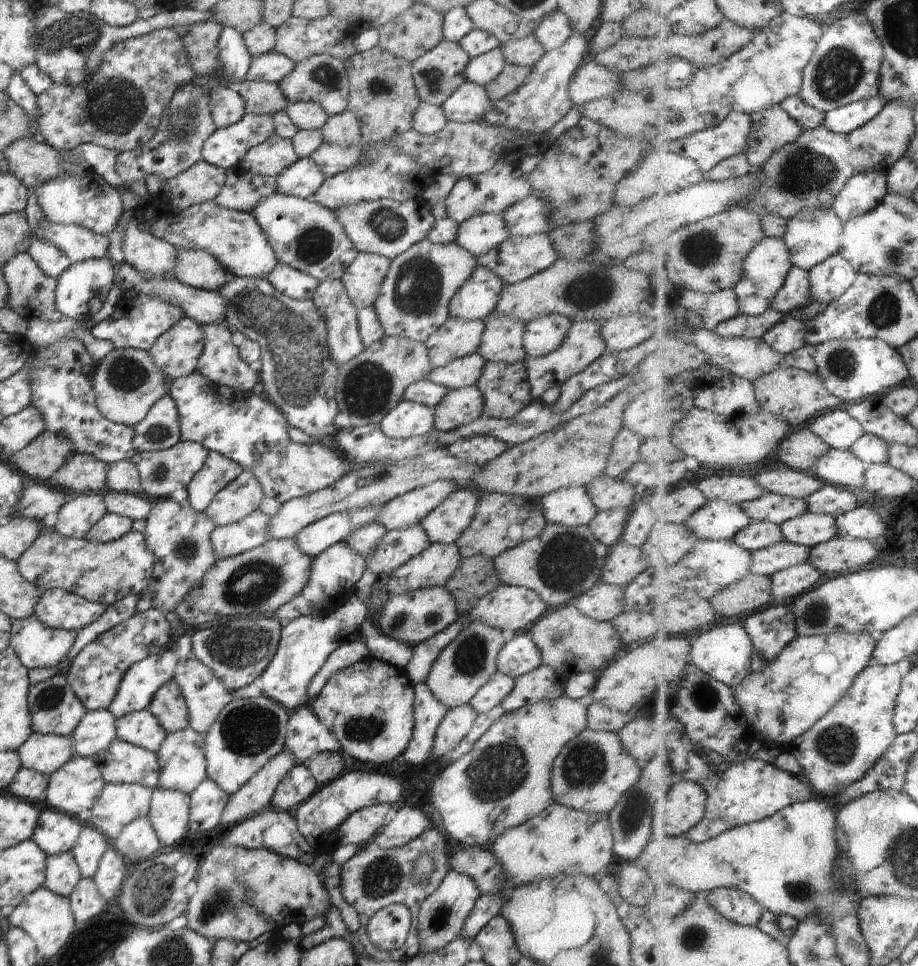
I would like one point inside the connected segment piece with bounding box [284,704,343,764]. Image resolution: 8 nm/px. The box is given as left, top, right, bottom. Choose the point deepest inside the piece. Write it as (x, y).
(306, 736)

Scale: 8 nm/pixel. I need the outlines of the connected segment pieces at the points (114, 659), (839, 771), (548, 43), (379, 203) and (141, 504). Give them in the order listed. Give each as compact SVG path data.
M152 608L136 612L82 648L67 668L66 680L88 711L107 709L126 669L151 654L158 654L174 637L175 632L162 611Z
M875 661L857 678L849 694L841 700L834 712L824 716L797 743L793 754L806 772L814 790L826 794L829 799L835 798L844 788L862 780L869 770L889 751L894 739L899 735L893 718L897 700L901 694L902 672L898 664L881 665Z
M560 10L542 18L540 26L533 32L545 51L551 51L563 45L572 33L567 16Z
M422 197L402 202L378 199L346 205L332 212L337 216L337 221L344 227L348 238L359 253L374 253L392 260L427 238L428 231L436 219L431 207L431 204Z
M106 490L103 499L108 513L128 517L133 521L146 520L151 513L151 499L142 494Z

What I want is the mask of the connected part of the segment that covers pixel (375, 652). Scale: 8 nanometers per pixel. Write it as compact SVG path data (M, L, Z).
M368 616L360 625L360 630L366 639L366 647L368 647L371 656L399 669L403 669L411 661L413 646L384 635L372 624Z

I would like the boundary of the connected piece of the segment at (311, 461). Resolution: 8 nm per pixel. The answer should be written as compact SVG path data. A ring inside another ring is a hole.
M288 441L269 448L258 459L250 472L260 483L266 497L272 497L278 502L285 503L290 499L306 496L334 484L352 467L350 462L342 460L339 455L334 454L319 442L302 444Z

